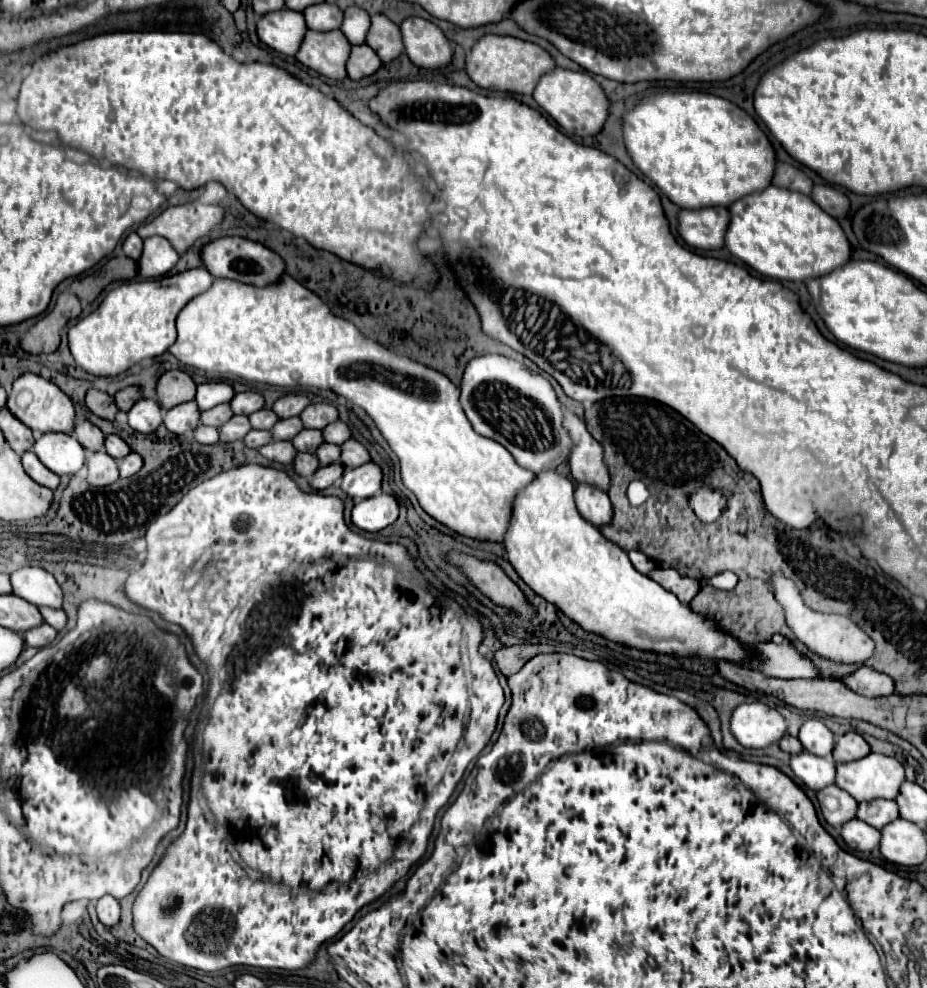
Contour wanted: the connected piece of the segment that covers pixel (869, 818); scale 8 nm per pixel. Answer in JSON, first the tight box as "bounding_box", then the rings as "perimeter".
{"bounding_box":[857,800,899,830],"perimeter":[[[869,800],[869,802],[859,804],[857,818],[867,822],[869,826],[881,830],[885,824],[899,818],[899,810],[893,800]]]}

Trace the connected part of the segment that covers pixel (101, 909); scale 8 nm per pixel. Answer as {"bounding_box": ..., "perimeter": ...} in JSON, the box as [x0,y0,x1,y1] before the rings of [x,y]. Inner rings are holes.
{"bounding_box":[97,896,121,928],"perimeter":[[[103,896],[99,902],[97,902],[97,916],[101,920],[101,924],[105,928],[113,928],[119,924],[121,920],[121,908],[119,908],[119,902],[113,898],[113,896]]]}

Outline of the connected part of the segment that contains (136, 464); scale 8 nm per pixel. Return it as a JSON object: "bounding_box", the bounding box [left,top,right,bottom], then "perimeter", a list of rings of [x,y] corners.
{"bounding_box":[119,452,143,478],"perimeter":[[[131,452],[131,454],[127,454],[123,460],[119,460],[119,476],[121,476],[121,478],[133,476],[135,472],[139,472],[141,466],[143,466],[141,456],[137,456],[135,452]]]}

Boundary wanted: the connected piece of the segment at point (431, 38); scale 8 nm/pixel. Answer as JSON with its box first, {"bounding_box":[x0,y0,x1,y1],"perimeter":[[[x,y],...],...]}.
{"bounding_box":[399,16,451,68],"perimeter":[[[411,16],[399,24],[405,54],[421,68],[439,68],[451,60],[451,44],[445,34],[429,20]]]}

